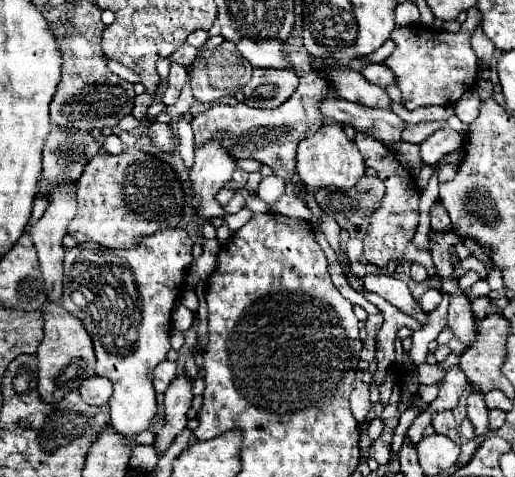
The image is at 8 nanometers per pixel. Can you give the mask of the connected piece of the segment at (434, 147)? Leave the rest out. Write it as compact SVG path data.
M448 124L440 130L436 130L432 136L428 136L422 144L420 144L420 152L422 152L422 160L426 164L436 164L442 156L446 156L448 152L456 152L462 148L462 134L452 130Z

